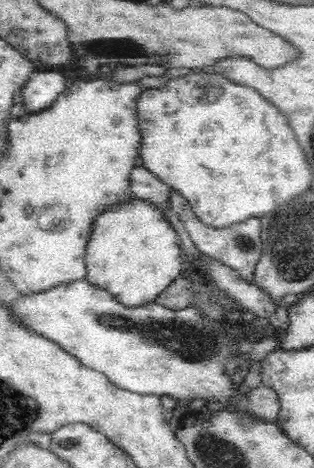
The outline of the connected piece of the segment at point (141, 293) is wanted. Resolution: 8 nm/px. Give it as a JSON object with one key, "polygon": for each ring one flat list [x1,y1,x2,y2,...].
{"polygon":[[133,197,127,203,119,203,99,211,94,218,85,257,88,269,86,279,95,286,107,289,123,305,143,305,156,301,163,289,184,273,181,266,183,250,179,236,161,209,146,199]]}

